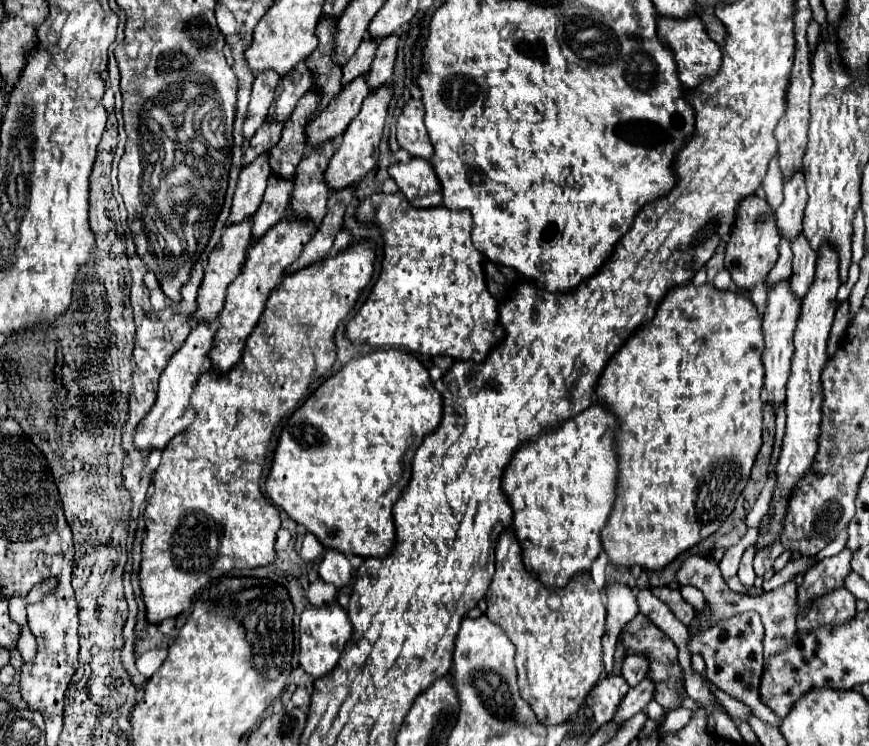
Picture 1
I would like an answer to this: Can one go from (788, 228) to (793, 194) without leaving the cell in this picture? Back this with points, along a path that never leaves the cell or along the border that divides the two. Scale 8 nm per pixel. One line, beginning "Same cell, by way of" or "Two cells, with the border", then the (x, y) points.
Same cell, by way of (786, 219)

